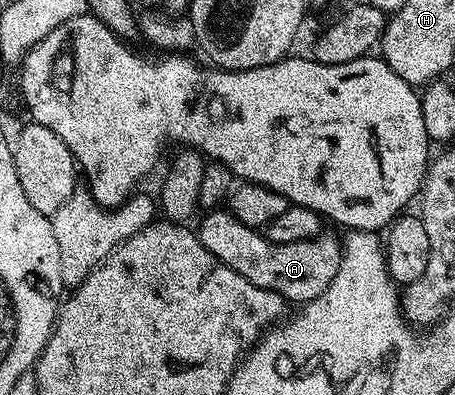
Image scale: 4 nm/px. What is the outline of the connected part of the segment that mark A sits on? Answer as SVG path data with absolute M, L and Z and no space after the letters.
M204 220L198 227L200 241L208 245L210 254L214 254L226 266L230 266L238 274L242 274L254 286L262 286L266 290L274 290L284 297L285 301L299 306L309 300L318 298L334 282L334 274L338 274L338 266L342 255L342 244L339 239L321 234L312 240L303 240L293 244L274 244L264 246L257 256L252 256L252 248L248 244L215 244L212 241L212 224Z

